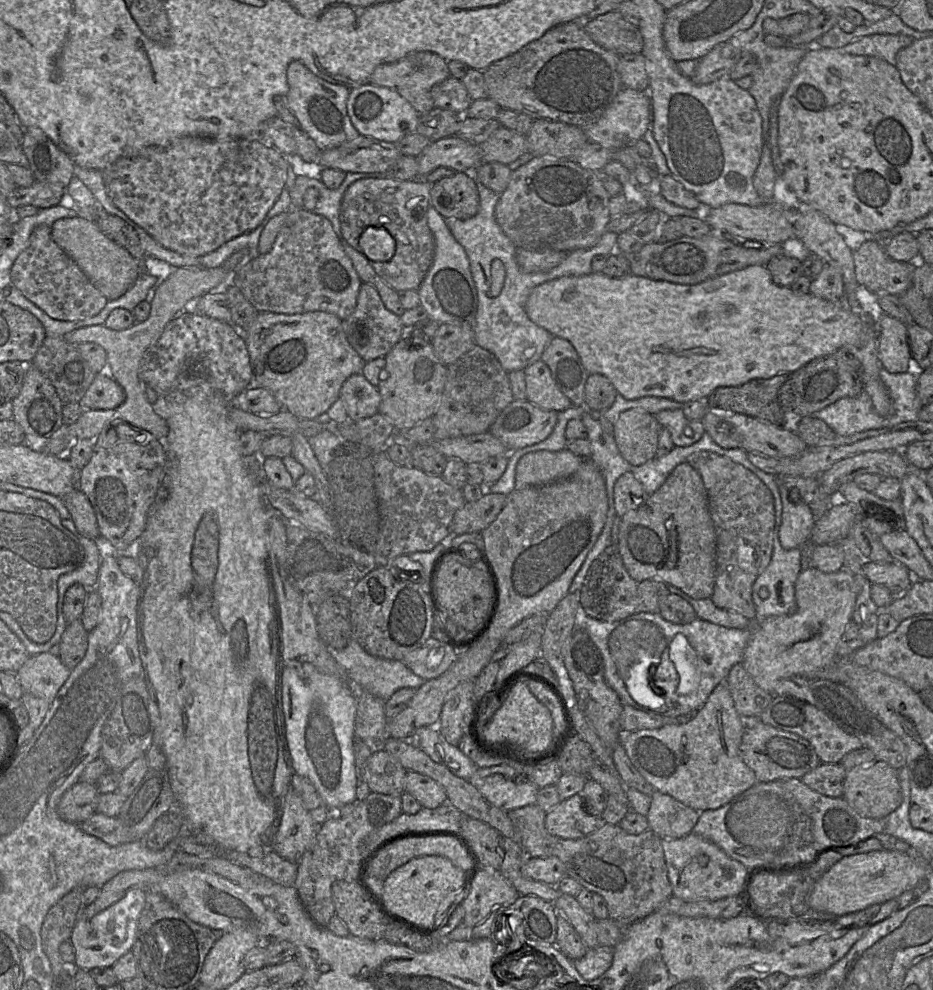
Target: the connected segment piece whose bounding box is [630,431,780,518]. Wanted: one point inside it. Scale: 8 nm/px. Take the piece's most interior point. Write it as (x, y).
(652, 474)

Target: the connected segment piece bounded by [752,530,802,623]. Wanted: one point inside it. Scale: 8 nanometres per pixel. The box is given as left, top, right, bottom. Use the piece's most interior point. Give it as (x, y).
(773, 592)

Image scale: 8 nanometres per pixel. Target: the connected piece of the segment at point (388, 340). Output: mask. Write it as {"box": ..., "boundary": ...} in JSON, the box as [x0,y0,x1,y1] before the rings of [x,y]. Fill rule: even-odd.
{"box":[343,283,403,362],"boundary":[[[369,283],[361,284],[356,308],[347,319],[343,320],[348,342],[365,362],[385,357],[401,340],[403,327],[400,316],[385,307],[377,289]]]}

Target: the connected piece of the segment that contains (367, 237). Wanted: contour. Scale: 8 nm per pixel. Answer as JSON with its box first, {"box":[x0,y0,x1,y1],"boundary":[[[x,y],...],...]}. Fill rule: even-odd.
{"box":[360,227,396,262],"boundary":[[[367,227],[360,236],[362,255],[367,260],[385,262],[390,260],[396,249],[396,242],[384,228]]]}

